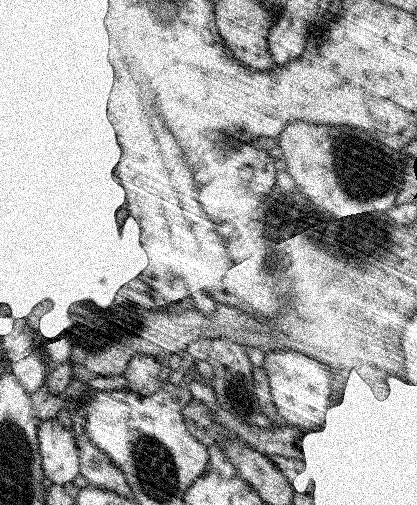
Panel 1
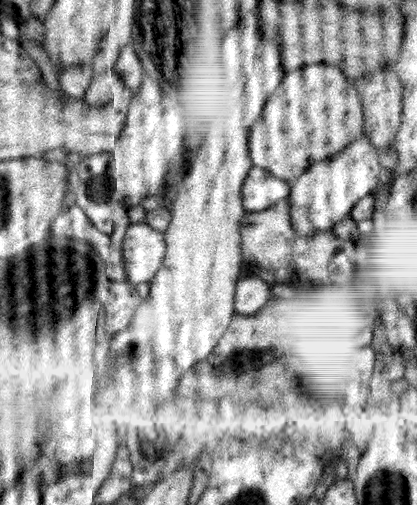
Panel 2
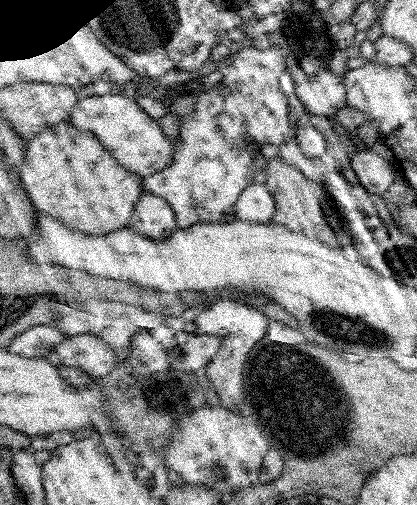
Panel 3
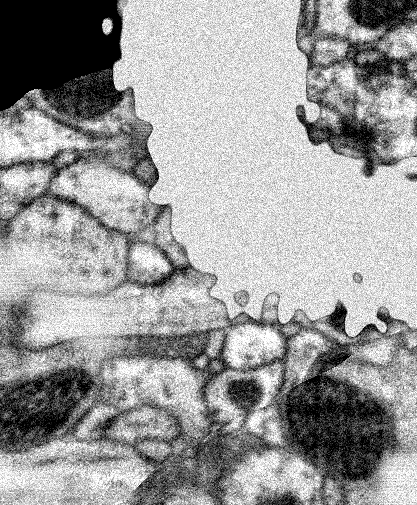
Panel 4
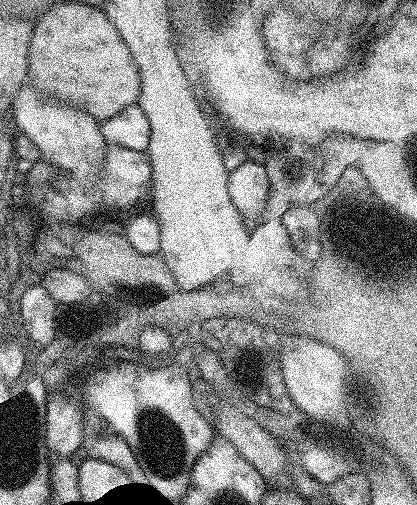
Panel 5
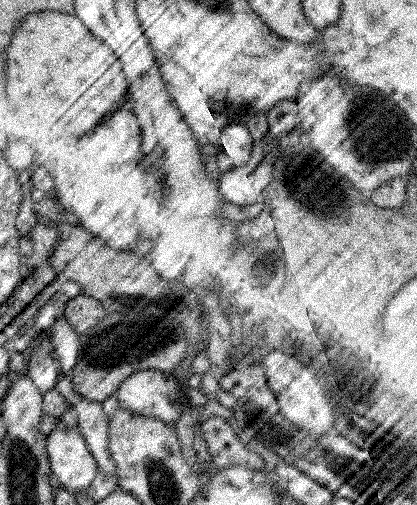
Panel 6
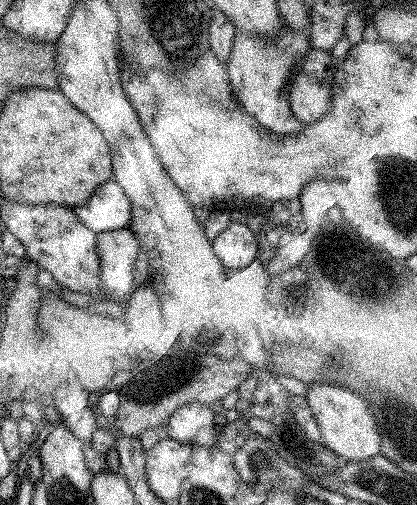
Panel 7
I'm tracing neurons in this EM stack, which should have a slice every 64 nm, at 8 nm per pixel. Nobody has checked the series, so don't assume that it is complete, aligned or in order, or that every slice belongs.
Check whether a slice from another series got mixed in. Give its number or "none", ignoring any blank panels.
none

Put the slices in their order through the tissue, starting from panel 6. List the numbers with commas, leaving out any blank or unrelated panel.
6, 7, 1, 5, 2, 4, 3

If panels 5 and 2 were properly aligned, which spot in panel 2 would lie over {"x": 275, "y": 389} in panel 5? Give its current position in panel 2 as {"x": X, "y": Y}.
{"x": 125, "y": 468}

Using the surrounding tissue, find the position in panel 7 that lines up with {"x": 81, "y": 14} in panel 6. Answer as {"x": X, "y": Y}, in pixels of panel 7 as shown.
{"x": 61, "y": 87}

